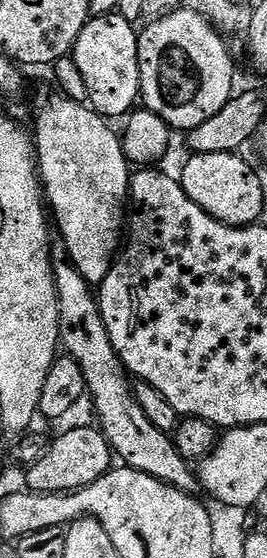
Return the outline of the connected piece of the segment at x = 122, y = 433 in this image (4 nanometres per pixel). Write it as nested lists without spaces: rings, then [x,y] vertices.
[[[59,241],[52,246],[51,261],[55,274],[57,289],[57,305],[59,306],[59,341],[62,350],[77,365],[81,365],[81,373],[85,373],[85,385],[89,403],[95,406],[97,426],[109,441],[112,452],[119,455],[126,466],[135,471],[145,473],[149,477],[159,479],[168,487],[179,491],[195,493],[201,484],[193,470],[192,464],[177,453],[174,438],[168,432],[157,429],[149,417],[145,417],[145,409],[137,401],[129,372],[113,349],[113,341],[105,329],[103,314],[99,308],[96,288],[67,258],[67,247]]]

